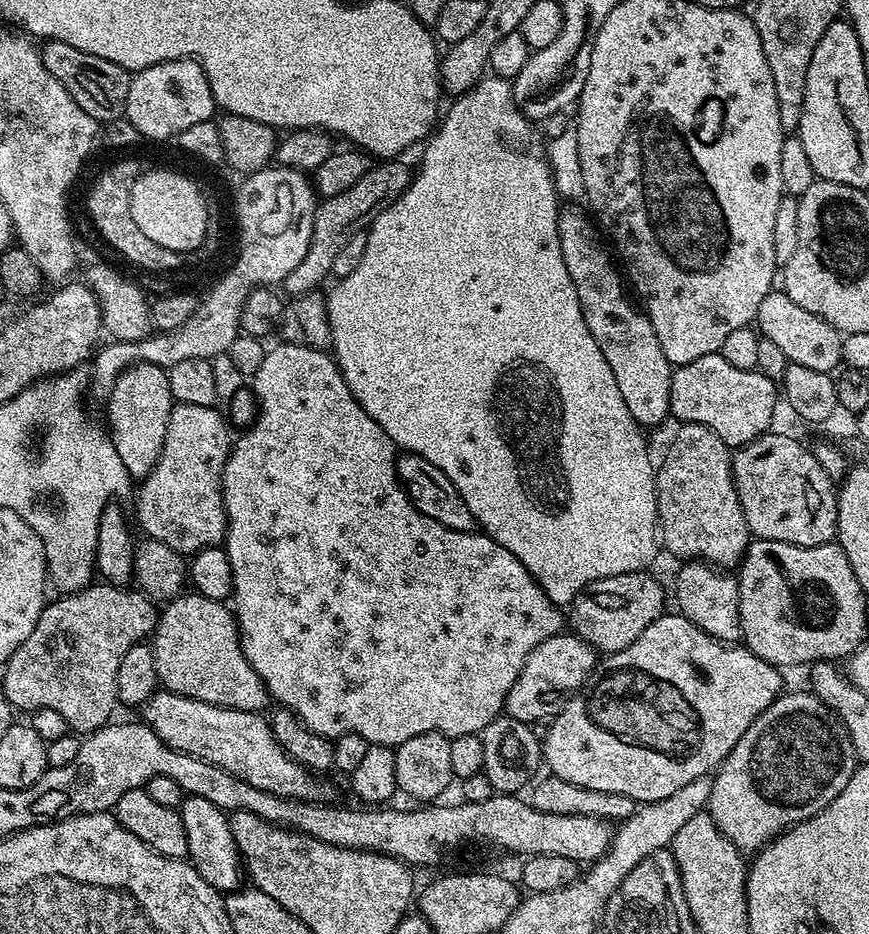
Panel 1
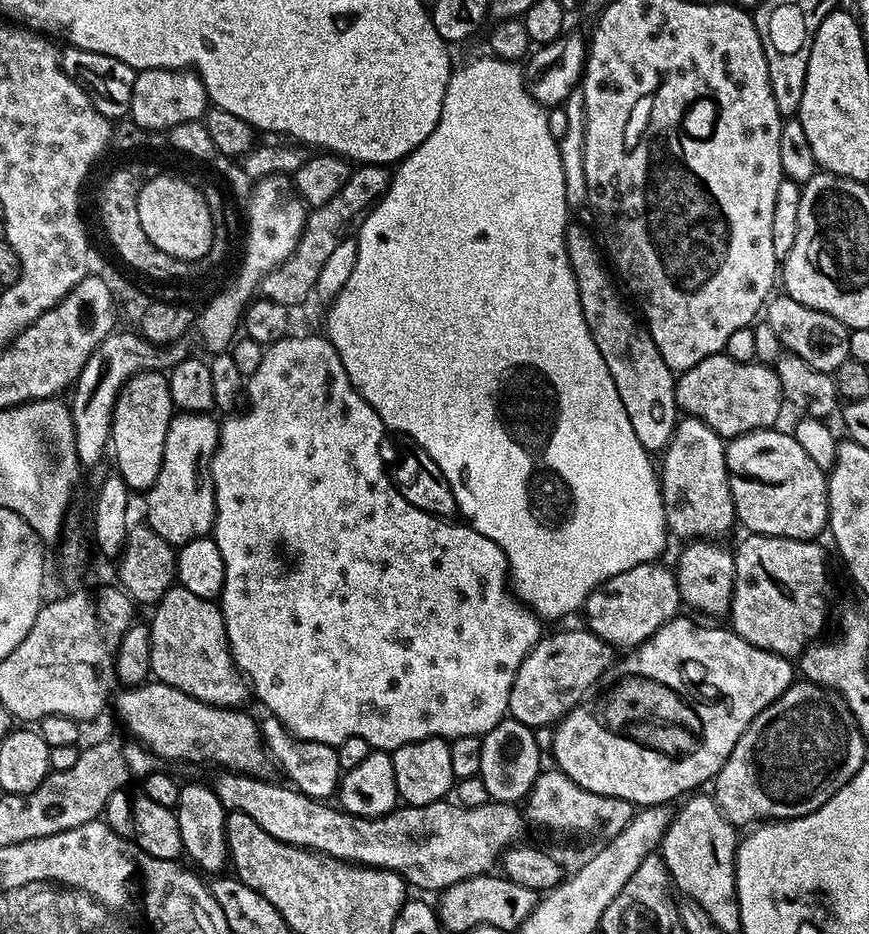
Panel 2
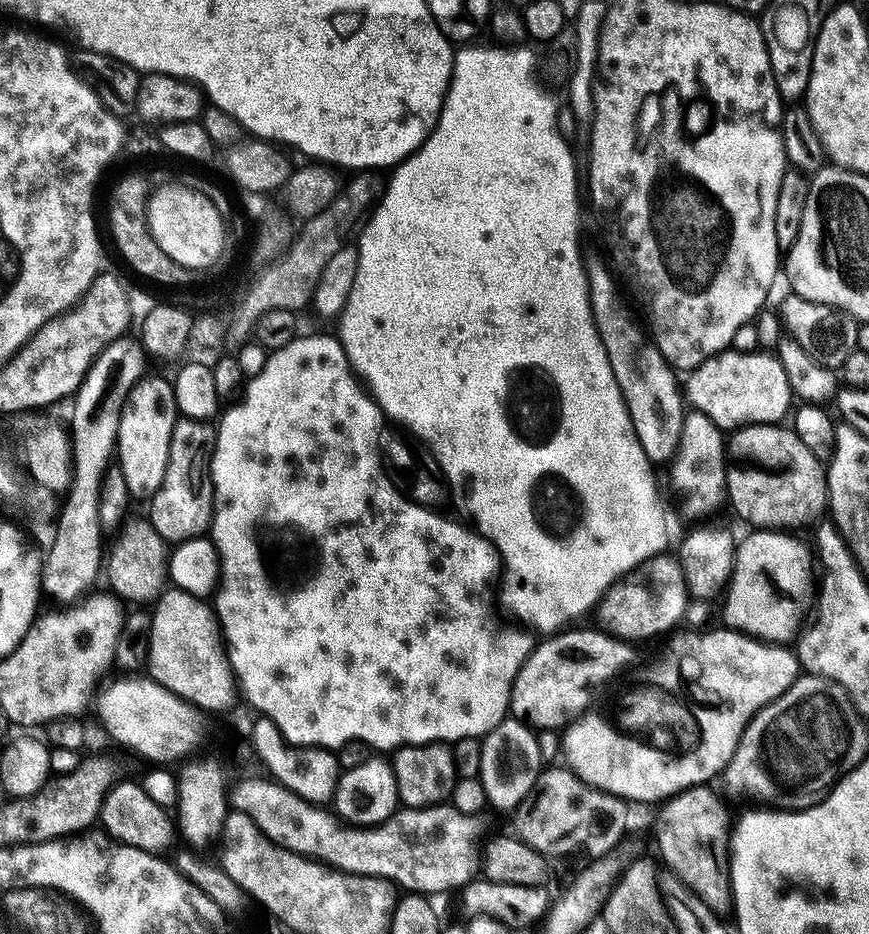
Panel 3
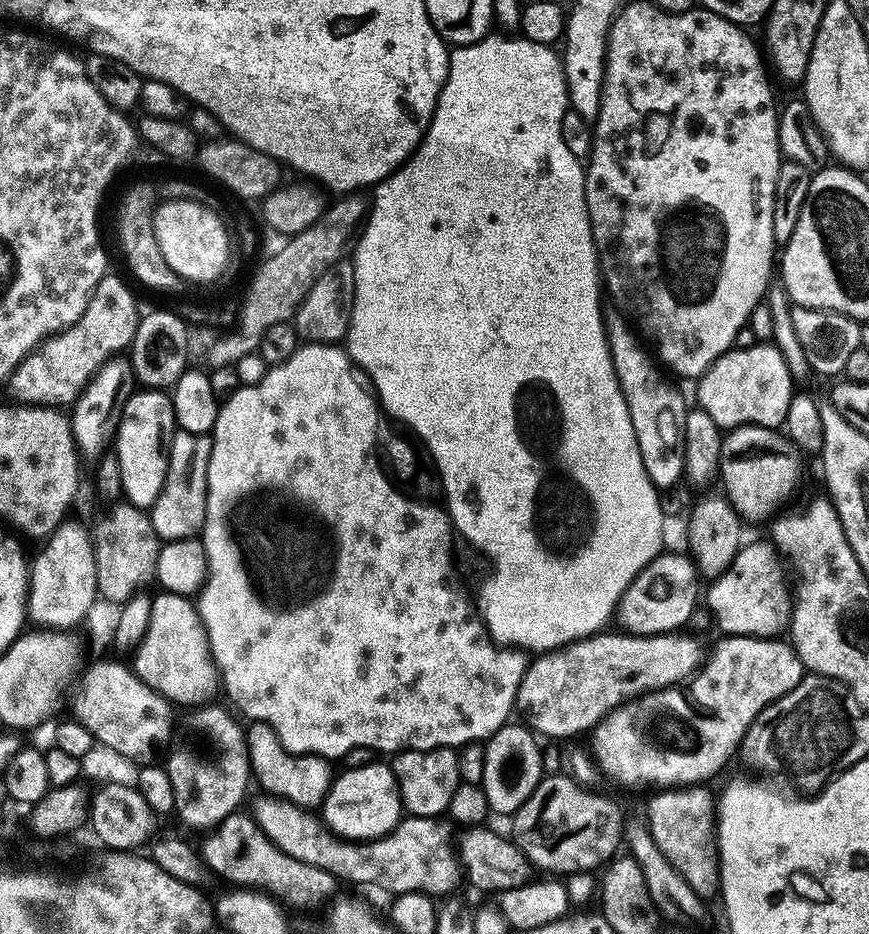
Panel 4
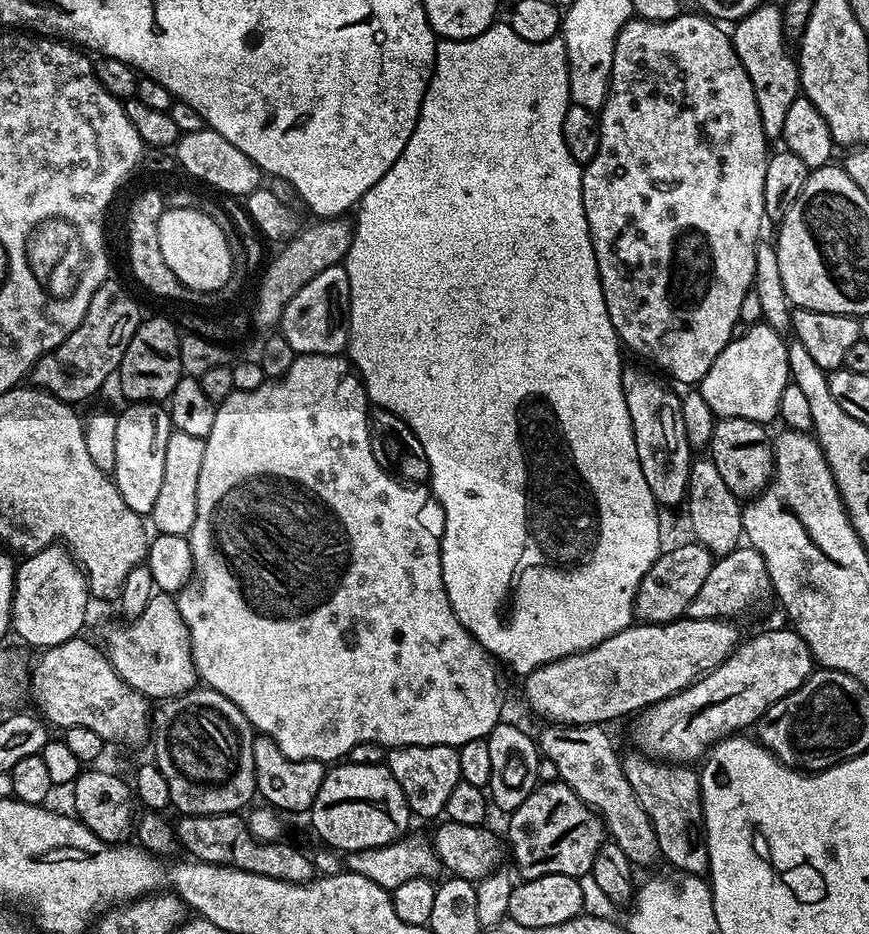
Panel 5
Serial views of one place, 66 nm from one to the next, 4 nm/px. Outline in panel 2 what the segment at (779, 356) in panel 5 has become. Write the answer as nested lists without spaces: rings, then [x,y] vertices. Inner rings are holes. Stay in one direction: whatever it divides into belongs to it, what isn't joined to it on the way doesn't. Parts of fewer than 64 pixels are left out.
[[[721,354],[706,358],[698,362],[698,366],[679,373],[676,403],[681,413],[697,416],[721,438],[731,438],[771,429],[786,401],[775,367],[759,362],[738,362],[727,354]]]

